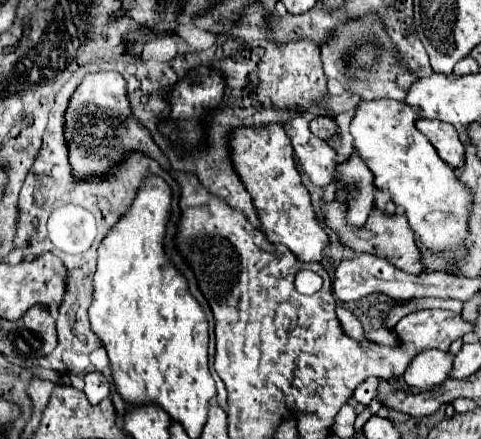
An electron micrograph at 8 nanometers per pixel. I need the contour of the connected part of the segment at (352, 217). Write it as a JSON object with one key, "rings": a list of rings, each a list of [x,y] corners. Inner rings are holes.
{"rings":[[[355,152],[345,160],[339,162],[333,170],[333,186],[335,186],[335,200],[343,202],[347,206],[347,224],[351,226],[363,226],[371,214],[371,210],[375,208],[375,184],[373,184],[373,174],[367,168],[367,164],[361,162],[359,152]]]}

